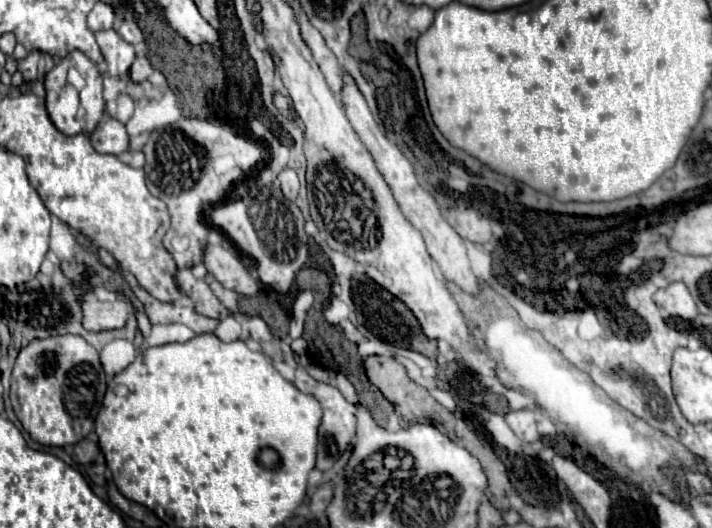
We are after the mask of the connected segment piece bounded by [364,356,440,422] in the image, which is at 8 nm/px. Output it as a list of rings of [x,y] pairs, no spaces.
[[[368,356],[364,360],[366,374],[374,386],[394,404],[396,412],[410,422],[420,418],[434,418],[440,412],[440,406],[430,398],[428,390],[414,384],[406,368],[392,356]]]

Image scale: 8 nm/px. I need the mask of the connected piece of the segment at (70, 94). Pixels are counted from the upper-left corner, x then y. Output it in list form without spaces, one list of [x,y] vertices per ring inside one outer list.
[[[72,52],[72,54],[68,54],[62,62],[56,64],[56,68],[52,68],[52,72],[48,72],[48,76],[46,76],[46,80],[44,80],[44,86],[46,86],[46,108],[48,108],[48,114],[50,114],[52,122],[56,124],[56,128],[58,128],[60,132],[68,134],[68,136],[74,136],[74,134],[80,134],[80,132],[92,134],[94,128],[98,126],[102,114],[104,114],[104,100],[102,100],[102,94],[100,94],[100,92],[98,92],[98,94],[92,92],[92,94],[94,94],[94,108],[83,105],[86,109],[86,116],[82,116],[82,118],[78,120],[78,116],[76,116],[80,106],[78,90],[76,90],[74,86],[68,84],[69,72],[70,80],[77,77],[74,70],[75,66],[78,66],[80,74],[86,74],[84,78],[88,78],[88,80],[92,80],[92,82],[102,82],[102,76],[100,76],[96,64],[94,64],[92,60],[88,60],[82,52]]]

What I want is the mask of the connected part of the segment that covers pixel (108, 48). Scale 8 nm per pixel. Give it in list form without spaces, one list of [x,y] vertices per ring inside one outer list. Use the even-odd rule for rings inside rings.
[[[100,30],[96,32],[96,42],[104,54],[104,60],[108,64],[106,74],[108,76],[126,76],[126,72],[130,70],[136,52],[134,46],[128,44],[126,40],[122,40],[116,30]]]

